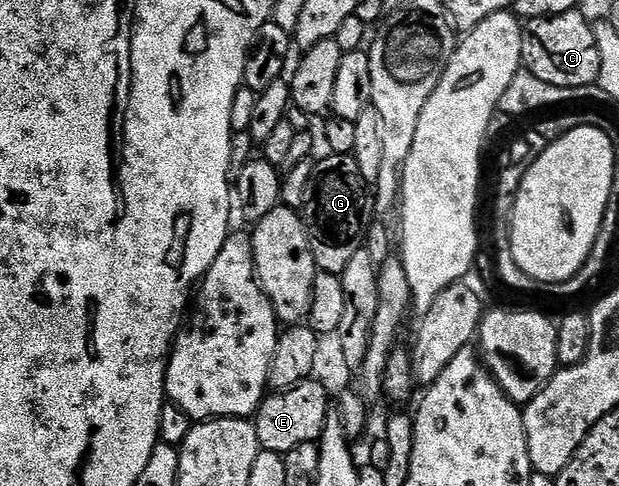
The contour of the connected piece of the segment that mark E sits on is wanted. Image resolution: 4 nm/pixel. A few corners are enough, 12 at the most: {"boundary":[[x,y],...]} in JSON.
{"boundary":[[313,378],[266,394],[252,420],[261,450],[316,444],[331,412]]}

